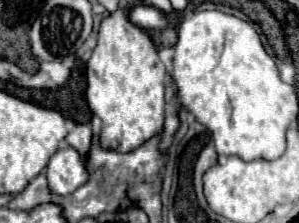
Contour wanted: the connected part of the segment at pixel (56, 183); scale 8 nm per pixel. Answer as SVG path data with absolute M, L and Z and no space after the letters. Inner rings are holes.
M64 147L50 157L46 177L50 191L54 195L66 197L88 181L88 171L82 165L80 153L74 147Z

